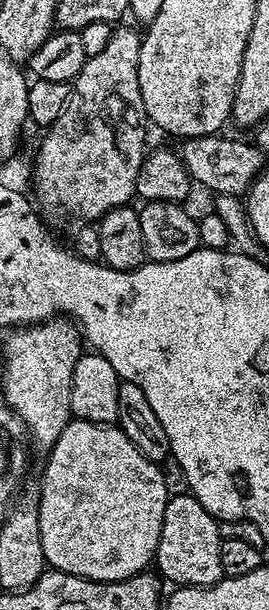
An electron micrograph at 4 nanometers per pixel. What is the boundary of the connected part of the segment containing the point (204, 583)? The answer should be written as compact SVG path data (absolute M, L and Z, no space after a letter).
M191 493L170 497L167 509L163 509L163 529L155 556L160 578L170 579L177 587L210 587L224 579L223 561L219 561L223 532L217 527L220 527L218 520Z

